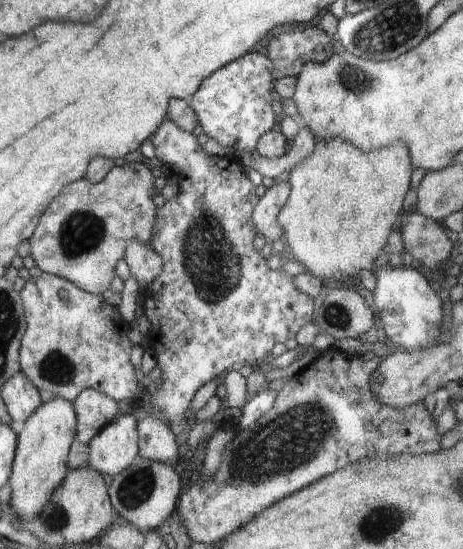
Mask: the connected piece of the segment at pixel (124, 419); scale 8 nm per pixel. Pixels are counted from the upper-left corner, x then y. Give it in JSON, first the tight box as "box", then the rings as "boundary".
{"box":[88,414,139,476],"boundary":[[[118,414],[93,436],[88,448],[93,470],[102,476],[121,474],[139,454],[135,415]]]}

